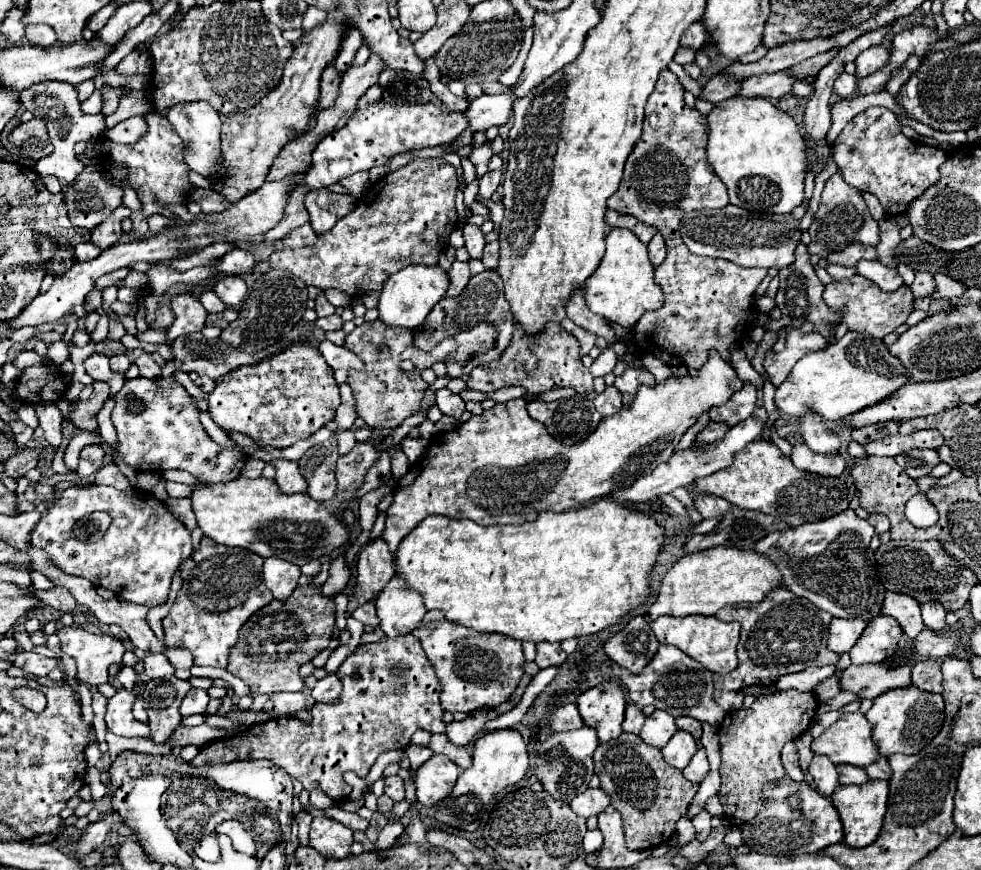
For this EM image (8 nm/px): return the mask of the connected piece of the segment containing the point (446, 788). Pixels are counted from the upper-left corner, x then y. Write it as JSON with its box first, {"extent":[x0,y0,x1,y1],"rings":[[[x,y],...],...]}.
{"extent":[415,754,459,806],"rings":[[[435,754],[421,768],[415,778],[417,800],[423,806],[435,806],[443,798],[447,798],[459,778],[459,766],[447,756]]]}

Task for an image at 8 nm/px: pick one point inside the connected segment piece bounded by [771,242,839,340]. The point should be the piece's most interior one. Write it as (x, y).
(799, 296)

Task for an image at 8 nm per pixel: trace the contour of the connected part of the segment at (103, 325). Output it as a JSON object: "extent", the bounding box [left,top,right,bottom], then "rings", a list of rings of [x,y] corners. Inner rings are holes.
{"extent":[91,316,109,342],"rings":[[[101,316],[95,330],[91,333],[91,339],[94,342],[100,342],[108,337],[109,319],[107,316]]]}

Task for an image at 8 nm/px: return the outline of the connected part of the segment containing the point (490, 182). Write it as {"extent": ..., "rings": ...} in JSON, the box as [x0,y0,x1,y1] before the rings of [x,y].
{"extent":[479,170,501,198],"rings":[[[501,170],[487,172],[487,174],[481,178],[481,182],[479,182],[479,196],[483,196],[483,198],[491,198],[491,196],[495,194],[499,182],[501,182]]]}

